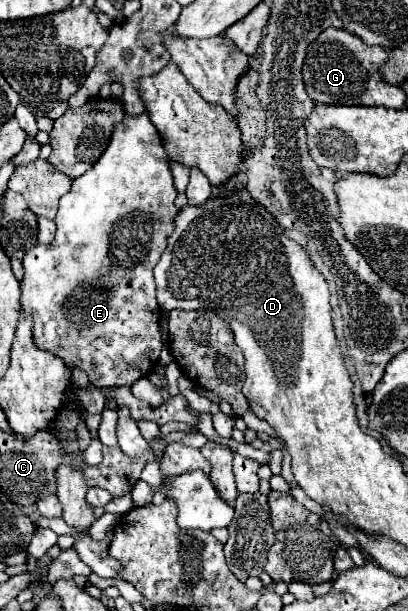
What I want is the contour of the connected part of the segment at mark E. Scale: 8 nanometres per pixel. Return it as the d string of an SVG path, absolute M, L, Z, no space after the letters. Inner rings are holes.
M126 114L122 122L114 126L110 146L104 150L104 154L98 158L98 162L84 172L80 178L72 180L70 192L60 198L60 208L56 214L56 240L48 246L38 244L36 248L28 250L28 254L22 260L24 268L24 278L20 280L20 316L32 320L32 340L40 350L46 350L54 356L60 356L68 368L78 368L84 370L90 378L90 382L96 388L108 388L108 386L124 386L124 384L134 384L142 376L148 376L152 368L156 368L160 350L162 350L162 336L160 336L160 306L156 302L156 284L154 284L154 266L158 264L162 252L168 246L168 236L174 232L174 218L178 214L178 208L174 206L176 198L176 188L174 188L174 176L170 170L170 158L164 150L164 142L156 126L150 122L148 114L140 116L130 116Z

